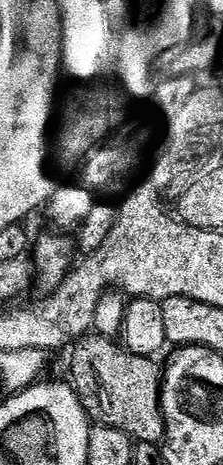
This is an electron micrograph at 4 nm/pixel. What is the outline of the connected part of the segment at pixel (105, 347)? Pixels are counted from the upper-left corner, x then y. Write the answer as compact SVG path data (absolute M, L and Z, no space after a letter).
M85 335L71 346L72 353L72 378L70 384L80 396L80 402L84 404L84 410L89 418L97 425L114 427L122 431L136 443L150 443L160 445L164 440L164 416L160 410L160 383L162 369L157 362L150 357L134 355L113 338L99 335Z

